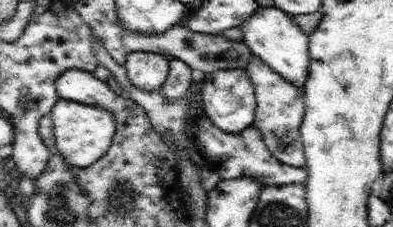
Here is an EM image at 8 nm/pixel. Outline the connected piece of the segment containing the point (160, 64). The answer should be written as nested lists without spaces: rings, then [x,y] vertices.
[[[138,51],[126,55],[128,79],[144,91],[160,90],[170,71],[170,58],[158,53]]]

